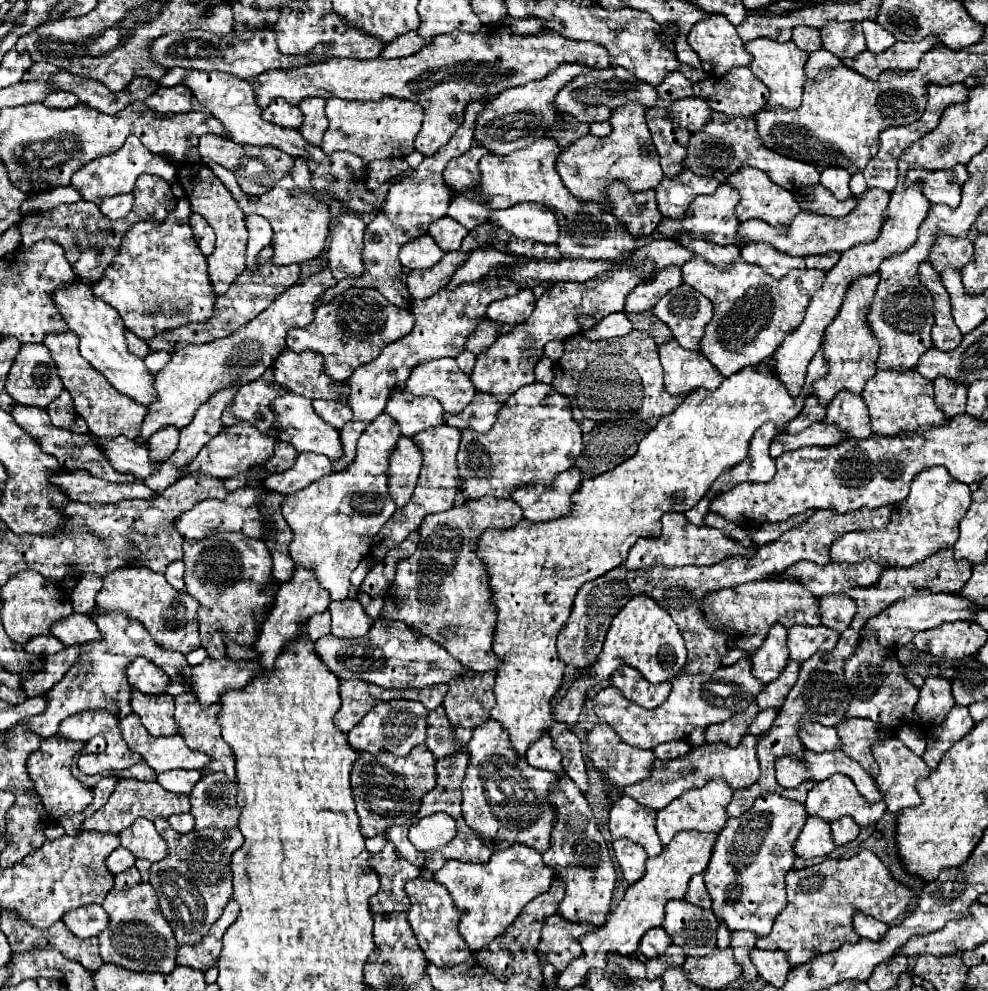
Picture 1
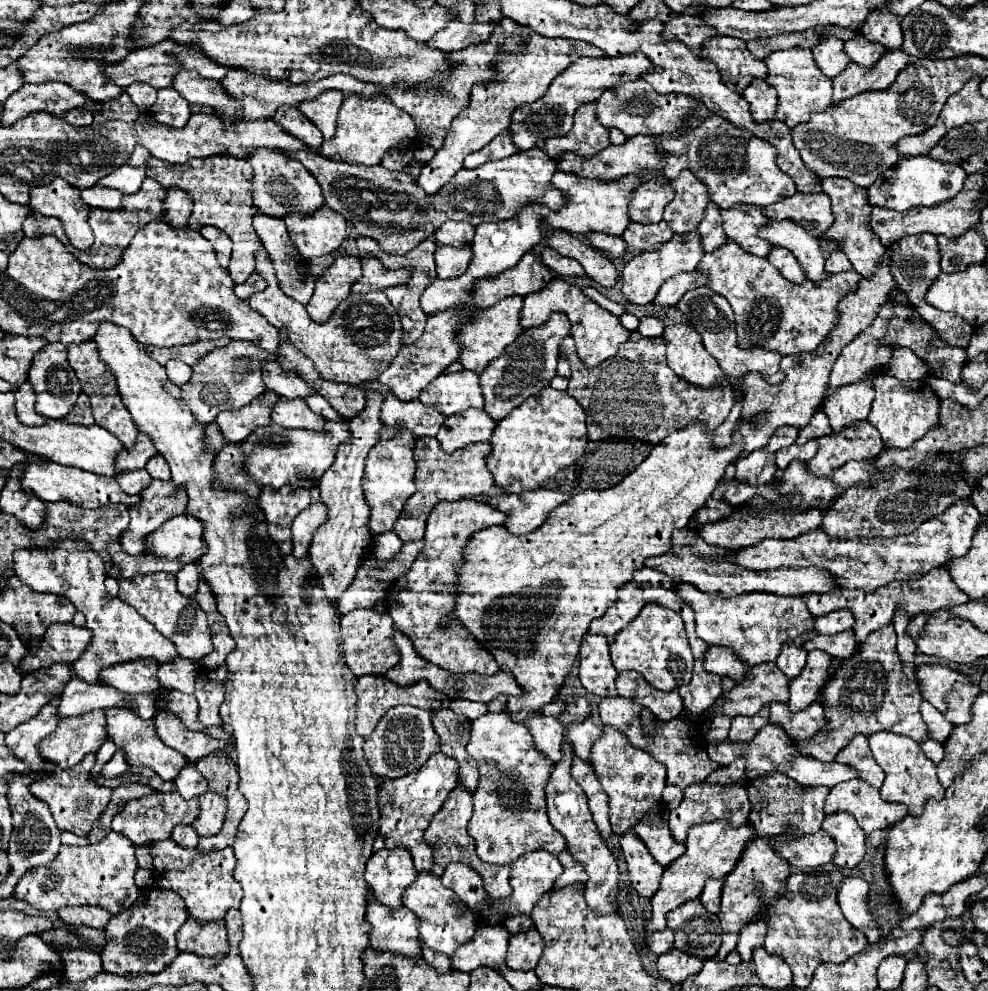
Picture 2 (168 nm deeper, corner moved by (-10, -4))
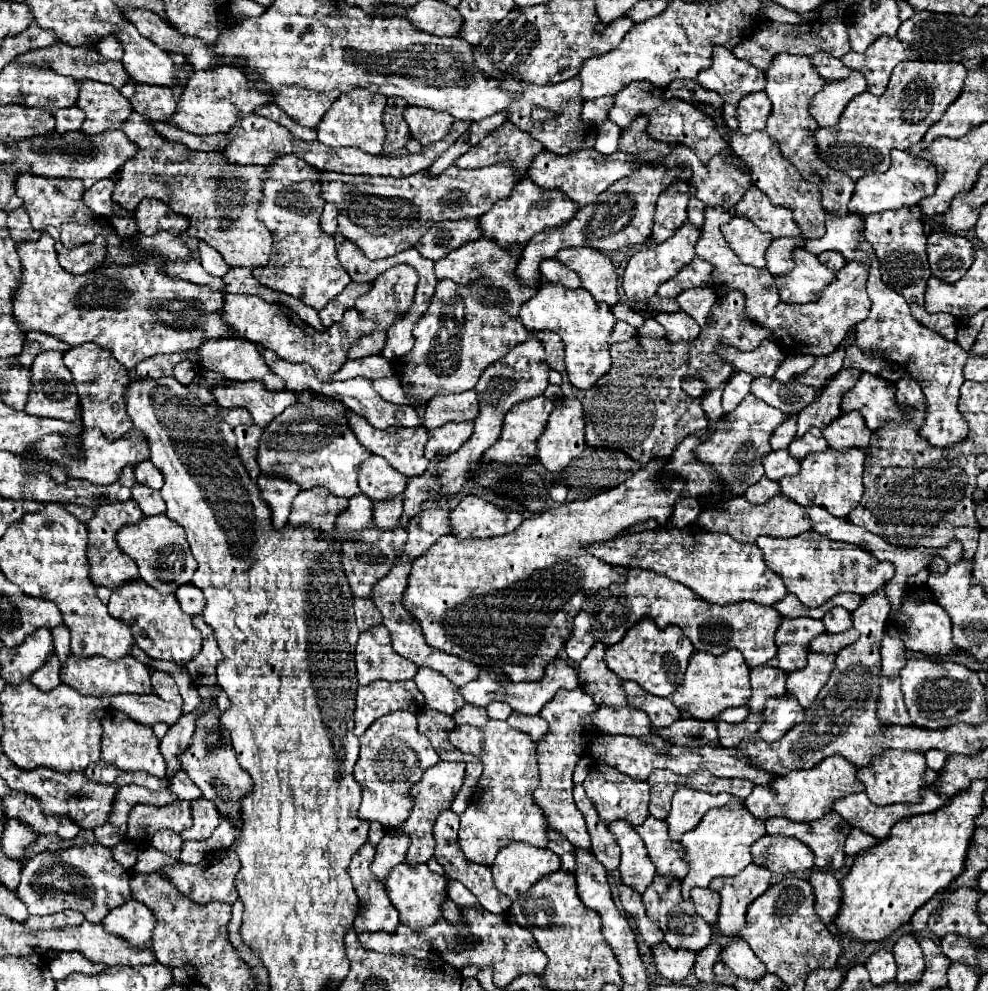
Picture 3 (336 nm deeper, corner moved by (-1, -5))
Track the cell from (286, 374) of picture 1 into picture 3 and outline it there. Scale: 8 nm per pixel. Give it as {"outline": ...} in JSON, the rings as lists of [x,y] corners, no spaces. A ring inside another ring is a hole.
{"outline":[[[219,338],[199,346],[201,366],[221,372],[229,380],[259,380],[267,390],[285,390],[283,380],[277,378],[259,356],[259,348],[243,338]]]}

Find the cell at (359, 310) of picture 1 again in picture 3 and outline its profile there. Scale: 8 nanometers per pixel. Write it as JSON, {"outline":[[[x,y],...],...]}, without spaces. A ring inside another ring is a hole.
{"outline":[[[225,294],[223,318],[227,318],[227,326],[231,326],[233,330],[239,330],[239,334],[243,334],[249,342],[253,340],[255,344],[263,342],[263,346],[271,346],[271,350],[277,352],[279,358],[287,362],[309,364],[321,382],[331,382],[333,376],[341,370],[341,366],[349,360],[351,344],[371,334],[379,324],[377,320],[363,318],[359,310],[349,308],[343,314],[341,322],[335,322],[327,330],[317,330],[311,324],[303,322],[291,310],[285,310],[285,306],[269,304],[263,298],[249,296],[249,294]]]}

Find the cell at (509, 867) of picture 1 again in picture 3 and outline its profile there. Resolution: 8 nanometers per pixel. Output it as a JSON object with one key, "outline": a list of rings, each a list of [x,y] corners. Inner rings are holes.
{"outline":[[[531,844],[505,846],[493,864],[495,886],[517,900],[535,882],[559,870],[559,858],[549,848],[535,848]]]}

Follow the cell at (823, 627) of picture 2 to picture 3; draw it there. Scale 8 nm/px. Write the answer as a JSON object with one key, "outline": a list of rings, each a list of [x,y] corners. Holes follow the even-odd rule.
{"outline":[[[831,608],[825,616],[823,616],[823,624],[827,632],[845,632],[851,628],[851,612],[843,610],[843,608]]]}

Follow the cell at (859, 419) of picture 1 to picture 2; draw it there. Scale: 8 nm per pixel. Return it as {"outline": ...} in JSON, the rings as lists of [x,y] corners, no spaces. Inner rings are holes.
{"outline":[[[860,421],[836,435],[820,437],[818,443],[816,457],[806,461],[806,469],[816,477],[830,477],[848,461],[874,459],[884,447],[878,429],[868,421]]]}

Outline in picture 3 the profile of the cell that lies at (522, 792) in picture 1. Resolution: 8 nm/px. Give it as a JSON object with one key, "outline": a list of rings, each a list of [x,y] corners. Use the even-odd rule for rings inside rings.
{"outline":[[[489,720],[483,728],[455,726],[449,736],[451,744],[473,754],[483,764],[483,774],[475,788],[473,800],[461,814],[459,844],[469,862],[491,866],[497,852],[511,842],[527,842],[537,848],[547,848],[547,826],[543,812],[533,800],[533,790],[539,784],[537,744],[529,734],[511,728],[507,722]]]}

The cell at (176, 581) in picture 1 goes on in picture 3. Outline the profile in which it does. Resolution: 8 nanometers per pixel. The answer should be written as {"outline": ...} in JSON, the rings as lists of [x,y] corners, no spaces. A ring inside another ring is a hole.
{"outline":[[[183,584],[177,586],[175,596],[181,604],[181,610],[189,616],[197,616],[203,612],[203,592],[195,584]]]}

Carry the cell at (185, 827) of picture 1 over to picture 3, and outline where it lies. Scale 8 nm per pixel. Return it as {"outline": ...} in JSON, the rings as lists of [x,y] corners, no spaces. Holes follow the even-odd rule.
{"outline":[[[159,830],[159,832],[155,832],[153,838],[151,838],[151,846],[157,848],[157,850],[161,850],[161,852],[165,852],[167,856],[171,856],[171,858],[177,860],[179,854],[181,854],[183,840],[181,840],[181,836],[179,836],[177,832]]]}

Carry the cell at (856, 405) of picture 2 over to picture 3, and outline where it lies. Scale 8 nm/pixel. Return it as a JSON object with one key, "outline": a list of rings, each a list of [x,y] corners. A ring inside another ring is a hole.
{"outline":[[[841,412],[829,426],[823,428],[827,444],[835,450],[845,450],[851,446],[865,448],[871,440],[871,430],[867,430],[863,416],[859,412]]]}

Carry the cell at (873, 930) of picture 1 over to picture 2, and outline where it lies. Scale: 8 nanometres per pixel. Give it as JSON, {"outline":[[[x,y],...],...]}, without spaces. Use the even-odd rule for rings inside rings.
{"outline":[[[844,877],[836,895],[836,901],[846,917],[846,921],[860,929],[866,937],[868,943],[874,945],[880,941],[880,927],[872,919],[868,911],[868,883],[860,877]]]}

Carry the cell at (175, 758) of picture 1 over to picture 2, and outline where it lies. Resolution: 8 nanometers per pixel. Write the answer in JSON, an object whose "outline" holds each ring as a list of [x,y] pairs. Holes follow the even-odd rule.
{"outline":[[[108,709],[106,719],[108,719],[108,725],[106,725],[108,737],[116,743],[118,751],[124,751],[128,765],[150,767],[164,781],[174,781],[174,777],[180,773],[180,769],[184,769],[188,765],[188,761],[184,761],[184,757],[180,753],[176,753],[176,749],[170,749],[168,745],[164,745],[160,741],[160,737],[156,737],[154,719],[144,721],[136,713],[126,711],[126,709]]]}

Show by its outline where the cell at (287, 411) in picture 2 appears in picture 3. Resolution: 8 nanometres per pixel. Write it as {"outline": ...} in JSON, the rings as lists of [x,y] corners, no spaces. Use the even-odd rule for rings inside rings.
{"outline":[[[233,382],[229,386],[215,386],[215,400],[223,408],[247,408],[257,426],[267,426],[287,406],[295,404],[291,390],[267,392],[261,382]]]}

